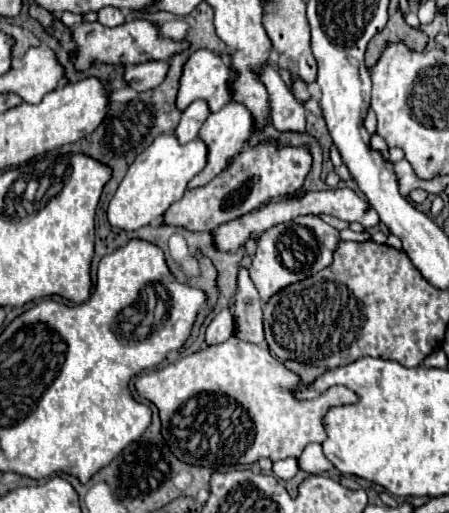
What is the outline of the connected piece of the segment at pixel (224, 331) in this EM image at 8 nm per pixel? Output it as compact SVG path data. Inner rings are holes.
M228 308L220 310L206 328L206 344L226 342L234 334L234 318Z

